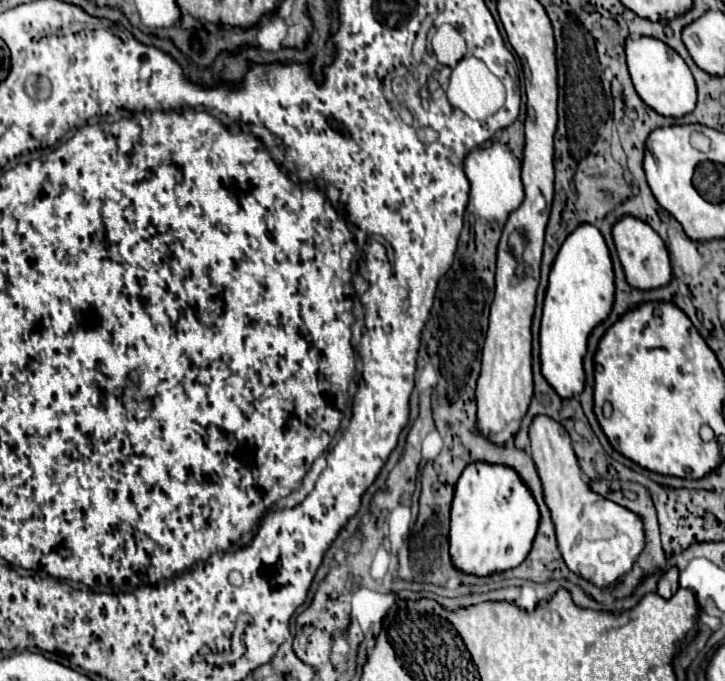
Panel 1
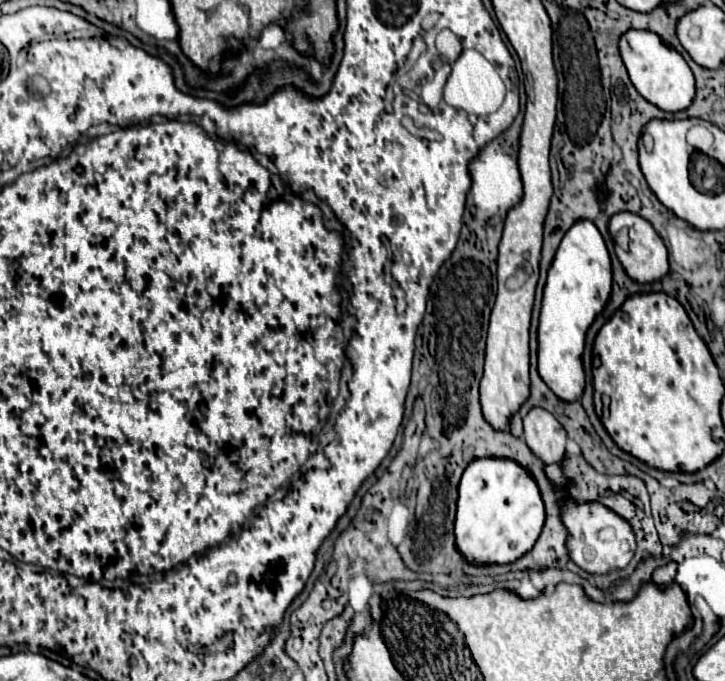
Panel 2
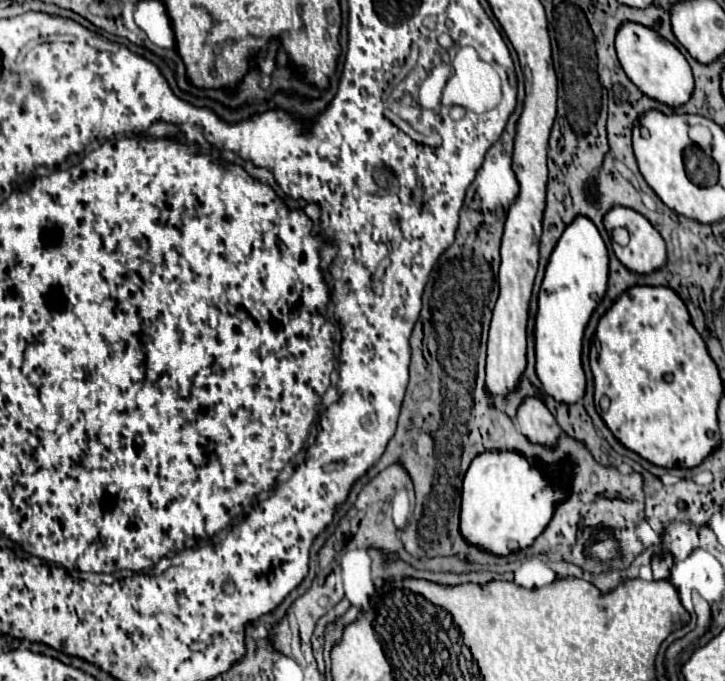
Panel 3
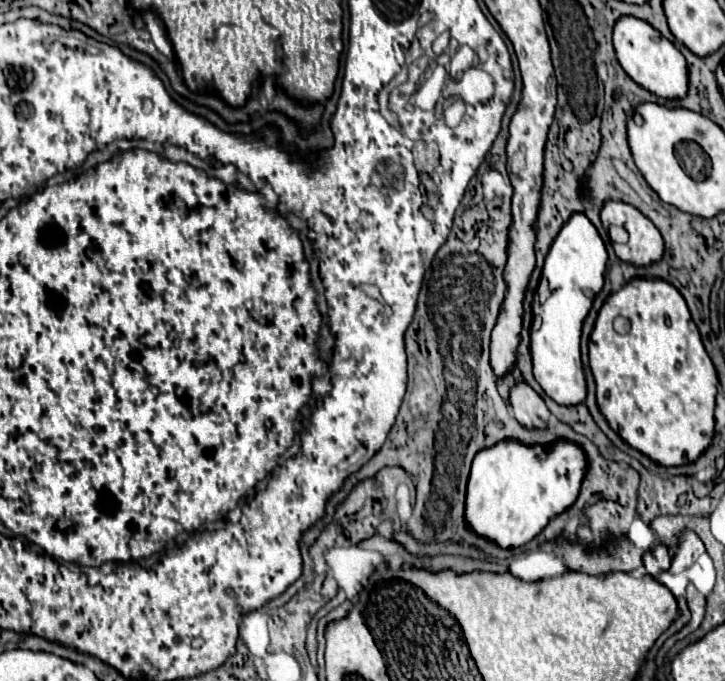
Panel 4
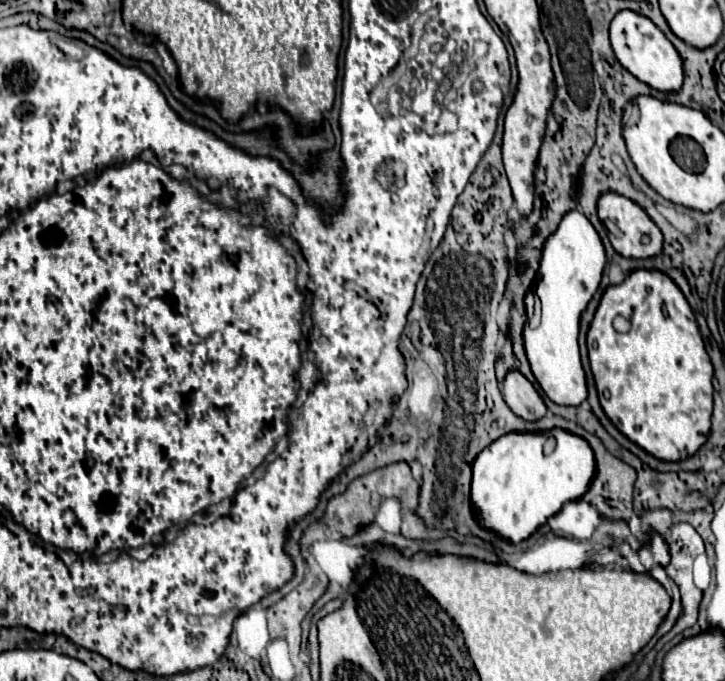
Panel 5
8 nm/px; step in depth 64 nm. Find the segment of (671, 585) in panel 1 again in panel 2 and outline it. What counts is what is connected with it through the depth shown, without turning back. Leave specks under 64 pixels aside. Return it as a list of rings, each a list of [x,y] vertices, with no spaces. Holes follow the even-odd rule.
[[[670,562],[668,566],[658,568],[658,570],[654,572],[652,582],[654,582],[656,586],[660,586],[660,588],[666,588],[666,586],[670,586],[670,584],[674,582],[674,578],[676,578],[676,564]]]

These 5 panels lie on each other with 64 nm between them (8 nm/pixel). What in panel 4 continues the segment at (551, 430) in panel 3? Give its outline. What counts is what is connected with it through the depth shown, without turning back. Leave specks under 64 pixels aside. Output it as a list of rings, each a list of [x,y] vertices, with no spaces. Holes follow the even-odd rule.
[[[518,384],[510,390],[510,406],[514,418],[528,430],[546,430],[550,420],[550,410],[544,400],[528,386]]]

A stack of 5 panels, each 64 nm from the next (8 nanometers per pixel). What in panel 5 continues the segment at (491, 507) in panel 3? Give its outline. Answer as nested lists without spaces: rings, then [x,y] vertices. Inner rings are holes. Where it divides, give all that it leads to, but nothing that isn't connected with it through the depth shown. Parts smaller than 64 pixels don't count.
[[[550,430],[542,434],[506,434],[482,450],[472,468],[470,500],[478,524],[496,532],[510,544],[530,538],[546,520],[562,510],[566,502],[580,500],[594,478],[594,452],[586,440]]]

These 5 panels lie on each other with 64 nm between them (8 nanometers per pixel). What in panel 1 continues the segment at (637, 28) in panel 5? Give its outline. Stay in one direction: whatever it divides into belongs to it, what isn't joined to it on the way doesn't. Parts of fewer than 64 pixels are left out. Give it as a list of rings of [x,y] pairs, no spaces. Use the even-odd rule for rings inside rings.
[[[646,36],[630,38],[626,42],[626,58],[636,92],[646,102],[646,106],[670,118],[682,118],[690,114],[690,110],[694,110],[696,106],[694,76],[690,74],[686,62],[674,50],[670,50],[670,46],[666,46],[656,38],[646,38]]]

